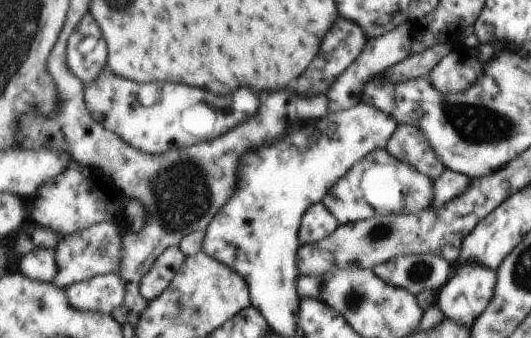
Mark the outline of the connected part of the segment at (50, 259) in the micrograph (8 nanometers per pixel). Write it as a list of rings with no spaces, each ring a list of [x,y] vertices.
[[[37,249],[21,257],[19,271],[34,281],[54,282],[61,271],[57,251]]]

